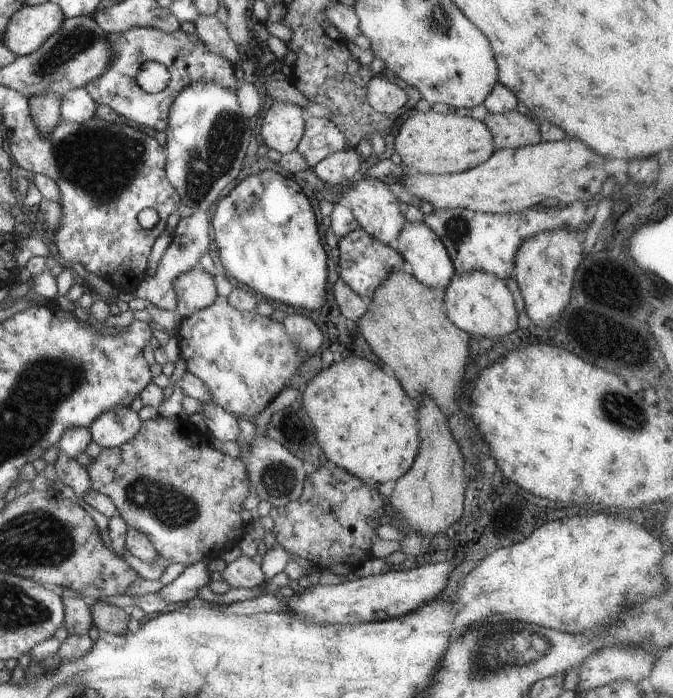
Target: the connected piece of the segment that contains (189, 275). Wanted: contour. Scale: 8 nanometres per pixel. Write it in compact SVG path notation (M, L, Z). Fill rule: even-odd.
M200 265L175 278L176 311L181 320L216 302L219 295L213 278Z

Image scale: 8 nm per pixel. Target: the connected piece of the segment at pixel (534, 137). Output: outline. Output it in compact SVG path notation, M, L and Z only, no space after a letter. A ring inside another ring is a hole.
M518 111L488 113L483 120L490 130L497 150L517 149L543 141L538 124Z

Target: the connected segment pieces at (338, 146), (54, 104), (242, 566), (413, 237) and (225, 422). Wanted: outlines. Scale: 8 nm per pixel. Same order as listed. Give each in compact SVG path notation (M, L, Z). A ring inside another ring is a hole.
M305 114L305 122L304 137L300 140L296 151L304 156L304 160L311 167L316 166L320 160L324 160L334 152L355 150L346 146L344 134L329 119Z
M54 92L28 97L30 116L36 122L40 134L50 134L60 123L60 102L60 96Z
M240 556L233 562L230 562L222 572L224 582L227 582L232 588L256 588L267 581L260 565L246 556Z
M408 222L404 224L406 228L400 232L400 238L396 242L396 250L402 256L405 267L404 270L414 276L416 280L422 282L428 288L434 290L446 290L450 280L454 280L456 268L450 254L446 251L440 238L422 222Z
M204 402L202 410L199 412L206 418L208 433L220 441L237 441L240 437L240 422L238 417L228 413L224 408L220 408L214 402Z

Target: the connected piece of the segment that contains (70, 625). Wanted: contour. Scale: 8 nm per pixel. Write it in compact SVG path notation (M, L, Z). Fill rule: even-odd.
M68 589L60 595L64 606L65 628L68 634L89 634L93 626L91 608L74 590Z

